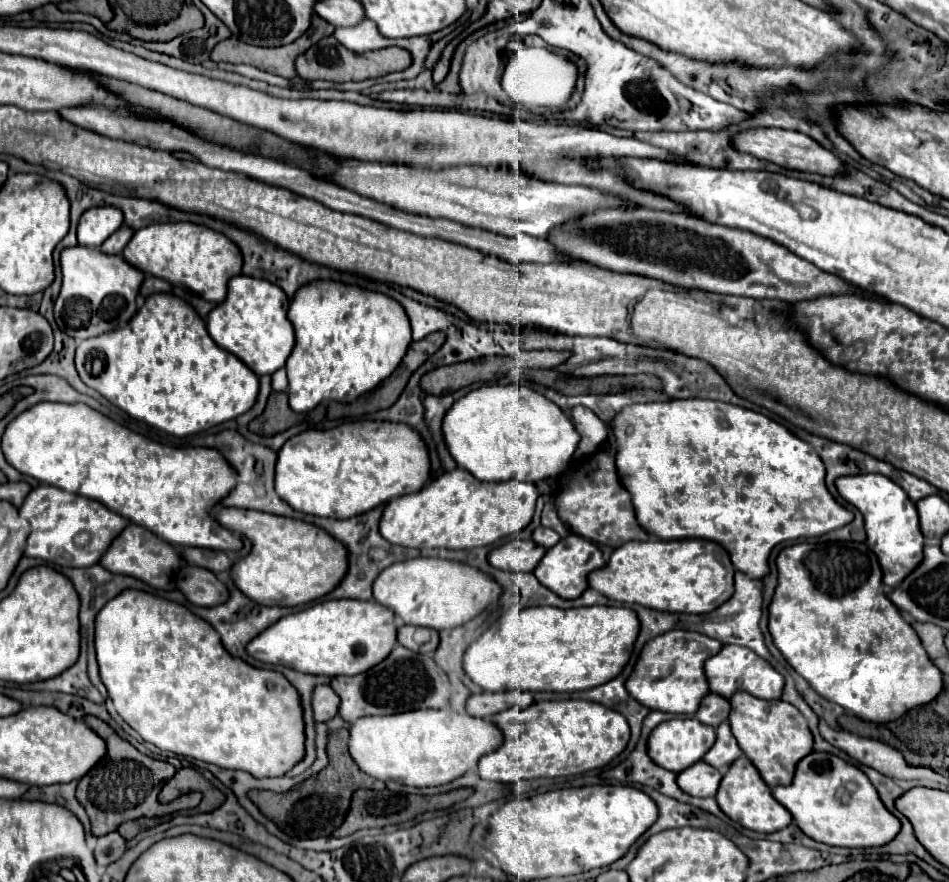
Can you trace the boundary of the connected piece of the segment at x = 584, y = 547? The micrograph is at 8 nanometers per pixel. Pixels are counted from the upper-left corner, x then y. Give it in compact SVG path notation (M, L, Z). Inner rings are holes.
M576 534L560 540L554 548L548 548L544 558L540 560L540 564L534 568L534 576L538 578L538 582L542 586L546 586L548 590L552 590L554 594L558 594L560 598L564 600L574 600L578 598L586 588L588 588L588 580L586 576L596 570L596 568L602 568L604 566L604 558L602 558L602 552L600 548L590 542L590 540L584 540Z

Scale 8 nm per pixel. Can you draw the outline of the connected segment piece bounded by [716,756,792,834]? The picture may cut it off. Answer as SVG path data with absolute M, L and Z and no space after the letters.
M746 756L736 758L730 764L730 768L726 770L726 774L722 776L720 788L716 792L716 802L730 820L734 820L734 822L738 822L744 828L754 830L754 832L762 832L762 834L778 832L792 822L790 812L786 808L782 808L780 802L776 802L770 788L760 780L758 770L752 766L752 762Z

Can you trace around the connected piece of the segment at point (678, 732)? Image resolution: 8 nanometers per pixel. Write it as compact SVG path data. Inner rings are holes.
M686 718L686 720L668 720L656 726L648 738L648 756L656 760L658 766L670 770L670 772L682 772L690 764L698 762L714 744L716 732L712 726L706 726L698 722L696 718Z

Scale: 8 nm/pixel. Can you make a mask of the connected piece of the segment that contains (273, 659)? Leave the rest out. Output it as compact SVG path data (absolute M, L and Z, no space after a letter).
M324 600L288 614L248 642L246 652L264 664L286 666L304 674L354 676L382 662L396 644L394 614L376 602Z

